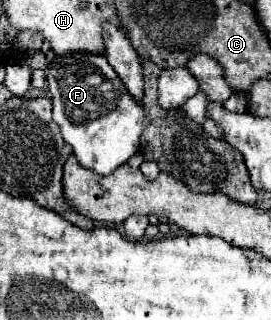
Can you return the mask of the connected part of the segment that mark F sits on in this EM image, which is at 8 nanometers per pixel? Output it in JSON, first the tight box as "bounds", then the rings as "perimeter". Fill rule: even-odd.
{"bounds":[47,52,147,174],"perimeter":[[[83,52],[55,56],[47,68],[47,84],[53,100],[53,120],[63,140],[73,146],[73,154],[83,168],[97,174],[111,174],[139,152],[139,138],[147,116],[143,106],[133,102],[129,92],[125,92],[121,78],[105,56]]]}

